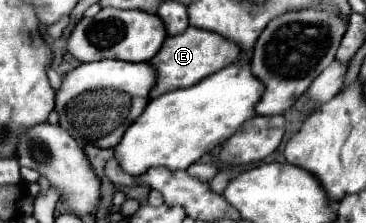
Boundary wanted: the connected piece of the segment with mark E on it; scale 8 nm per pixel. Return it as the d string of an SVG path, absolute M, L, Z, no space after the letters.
M189 26L183 34L177 36L169 36L163 44L163 48L151 58L151 66L157 70L159 80L155 90L151 92L151 98L157 98L165 92L171 90L179 90L179 88L189 88L193 84L197 84L199 80L219 72L221 68L233 64L241 54L241 48L237 42L231 42L229 38L221 36L221 34L213 34L209 30L201 30L201 28L193 28Z

